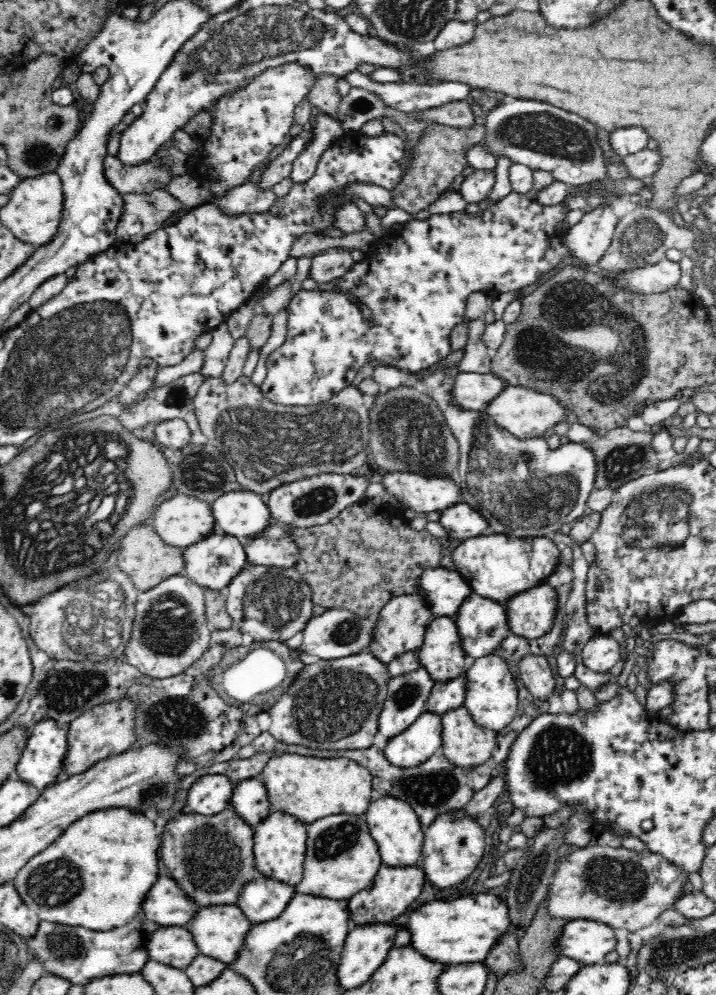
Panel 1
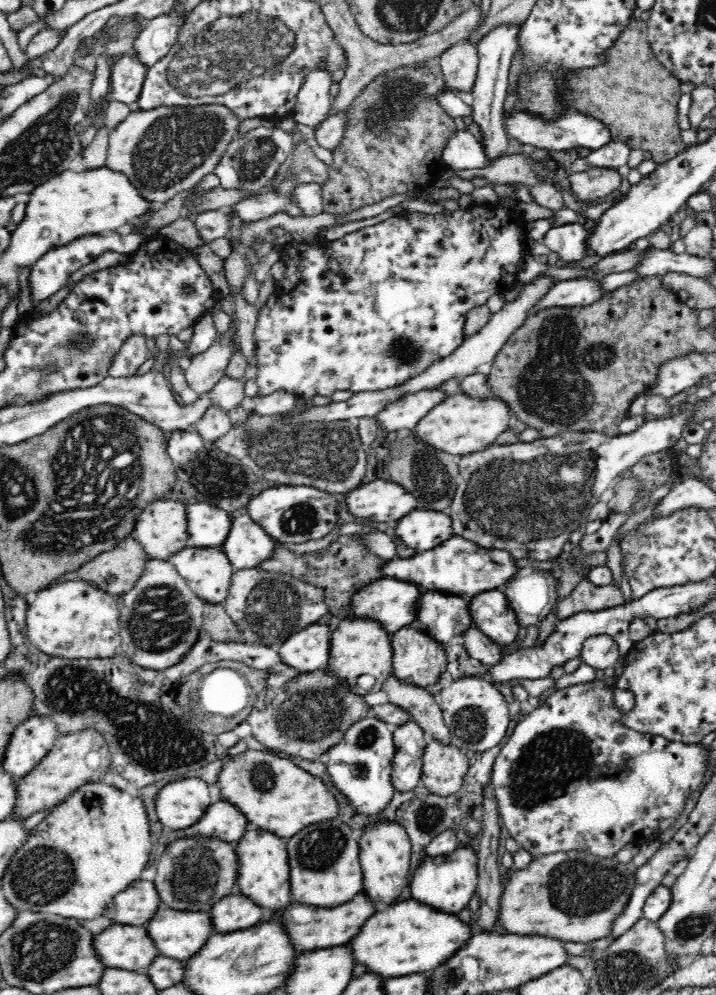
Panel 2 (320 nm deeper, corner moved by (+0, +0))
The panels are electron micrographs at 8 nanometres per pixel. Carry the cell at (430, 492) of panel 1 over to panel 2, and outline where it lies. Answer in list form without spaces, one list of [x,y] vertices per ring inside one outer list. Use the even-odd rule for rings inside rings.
[[[396,481],[362,482],[345,496],[350,514],[374,522],[398,521],[418,506],[418,496]]]

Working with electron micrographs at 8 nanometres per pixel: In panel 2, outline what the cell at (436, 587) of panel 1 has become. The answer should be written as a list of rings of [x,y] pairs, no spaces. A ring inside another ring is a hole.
[[[383,576],[380,580],[364,586],[361,592],[352,598],[352,610],[348,617],[374,617],[380,619],[380,623],[384,623],[384,627],[394,634],[402,627],[413,626],[416,618],[418,618],[418,608],[420,608],[420,600],[424,596],[426,590],[414,581],[398,580]]]

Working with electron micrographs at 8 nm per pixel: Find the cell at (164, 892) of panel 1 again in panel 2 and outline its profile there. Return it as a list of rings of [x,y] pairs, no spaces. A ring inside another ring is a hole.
[[[140,880],[132,884],[132,888],[124,890],[124,896],[116,898],[116,908],[112,908],[112,914],[106,917],[112,922],[134,926],[146,925],[148,920],[156,916],[162,903],[156,884],[150,880]]]

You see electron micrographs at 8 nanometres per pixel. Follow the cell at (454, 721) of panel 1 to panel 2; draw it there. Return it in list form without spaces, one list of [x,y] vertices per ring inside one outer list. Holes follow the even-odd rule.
[[[432,740],[428,742],[424,752],[421,783],[431,792],[441,796],[456,793],[464,784],[464,776],[468,774],[470,762],[465,750],[452,744]]]

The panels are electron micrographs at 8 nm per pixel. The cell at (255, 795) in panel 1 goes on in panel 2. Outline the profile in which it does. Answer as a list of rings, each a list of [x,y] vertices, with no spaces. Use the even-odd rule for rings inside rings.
[[[219,798],[215,799],[204,816],[194,826],[179,831],[166,832],[166,838],[170,838],[170,840],[164,842],[164,838],[162,838],[162,846],[164,844],[167,846],[178,835],[208,835],[238,842],[249,827],[251,824],[248,822],[248,817],[239,806]]]

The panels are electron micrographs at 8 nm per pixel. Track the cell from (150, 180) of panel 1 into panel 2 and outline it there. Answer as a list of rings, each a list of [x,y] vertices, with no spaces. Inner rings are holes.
[[[219,104],[186,108],[164,106],[146,112],[131,110],[118,126],[109,131],[105,167],[124,175],[146,203],[155,208],[161,207],[181,191],[193,189],[200,180],[215,170],[221,154],[233,140],[239,120],[228,107]]]

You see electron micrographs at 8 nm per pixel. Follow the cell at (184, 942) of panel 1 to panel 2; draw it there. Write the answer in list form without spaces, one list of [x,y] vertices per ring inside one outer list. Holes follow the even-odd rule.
[[[114,922],[95,936],[96,951],[106,968],[145,972],[160,956],[160,949],[146,925]]]

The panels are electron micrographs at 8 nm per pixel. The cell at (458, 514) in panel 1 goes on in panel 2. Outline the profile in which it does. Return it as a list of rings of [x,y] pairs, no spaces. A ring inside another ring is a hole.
[[[418,508],[397,521],[394,534],[416,553],[430,550],[455,535],[450,515]]]

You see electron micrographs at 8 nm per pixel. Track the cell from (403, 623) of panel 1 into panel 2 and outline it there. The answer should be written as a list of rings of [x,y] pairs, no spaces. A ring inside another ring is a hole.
[[[348,617],[343,619],[338,628],[332,632],[331,660],[328,668],[335,676],[344,678],[358,690],[356,684],[360,676],[372,676],[374,686],[367,694],[378,692],[383,688],[386,677],[394,673],[395,664],[394,647],[392,647],[392,634],[374,617]]]

